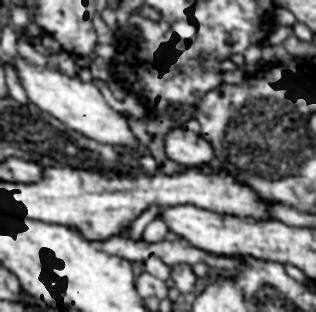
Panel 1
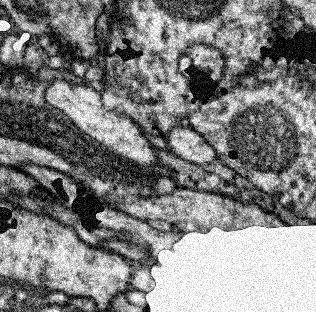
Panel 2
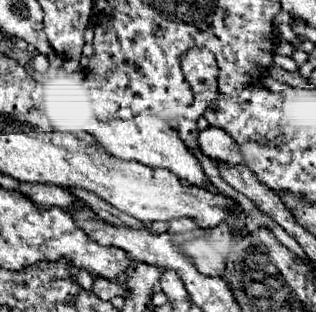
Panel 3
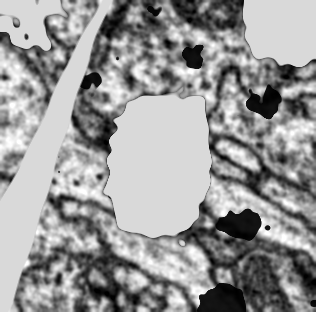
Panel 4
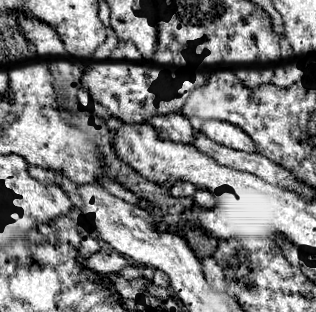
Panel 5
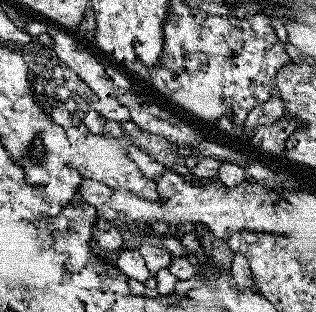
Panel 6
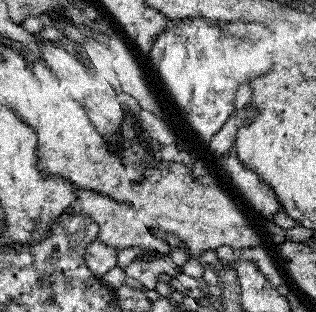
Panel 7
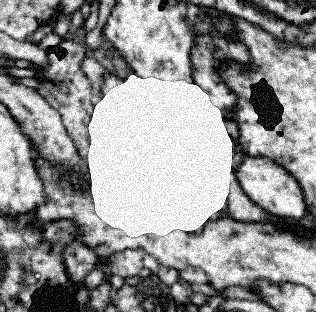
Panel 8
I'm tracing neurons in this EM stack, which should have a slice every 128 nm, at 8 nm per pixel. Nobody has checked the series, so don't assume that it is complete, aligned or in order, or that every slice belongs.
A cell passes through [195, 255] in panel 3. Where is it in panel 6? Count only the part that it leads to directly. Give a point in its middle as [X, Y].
[240, 268]

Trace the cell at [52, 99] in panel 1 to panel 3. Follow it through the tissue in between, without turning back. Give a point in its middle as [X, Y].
[139, 137]

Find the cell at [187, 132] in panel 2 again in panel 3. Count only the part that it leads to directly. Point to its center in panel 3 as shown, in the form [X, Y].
[213, 143]

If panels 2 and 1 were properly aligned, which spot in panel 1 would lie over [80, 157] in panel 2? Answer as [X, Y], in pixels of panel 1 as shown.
[79, 158]

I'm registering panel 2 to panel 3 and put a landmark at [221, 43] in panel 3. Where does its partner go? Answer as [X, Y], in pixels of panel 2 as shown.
[233, 39]

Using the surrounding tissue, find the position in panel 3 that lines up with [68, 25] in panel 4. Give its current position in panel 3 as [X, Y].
[67, 28]

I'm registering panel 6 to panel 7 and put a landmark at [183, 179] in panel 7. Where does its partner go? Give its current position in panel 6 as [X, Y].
[182, 180]

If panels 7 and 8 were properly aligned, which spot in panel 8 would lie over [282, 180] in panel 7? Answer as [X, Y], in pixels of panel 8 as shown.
[293, 174]

